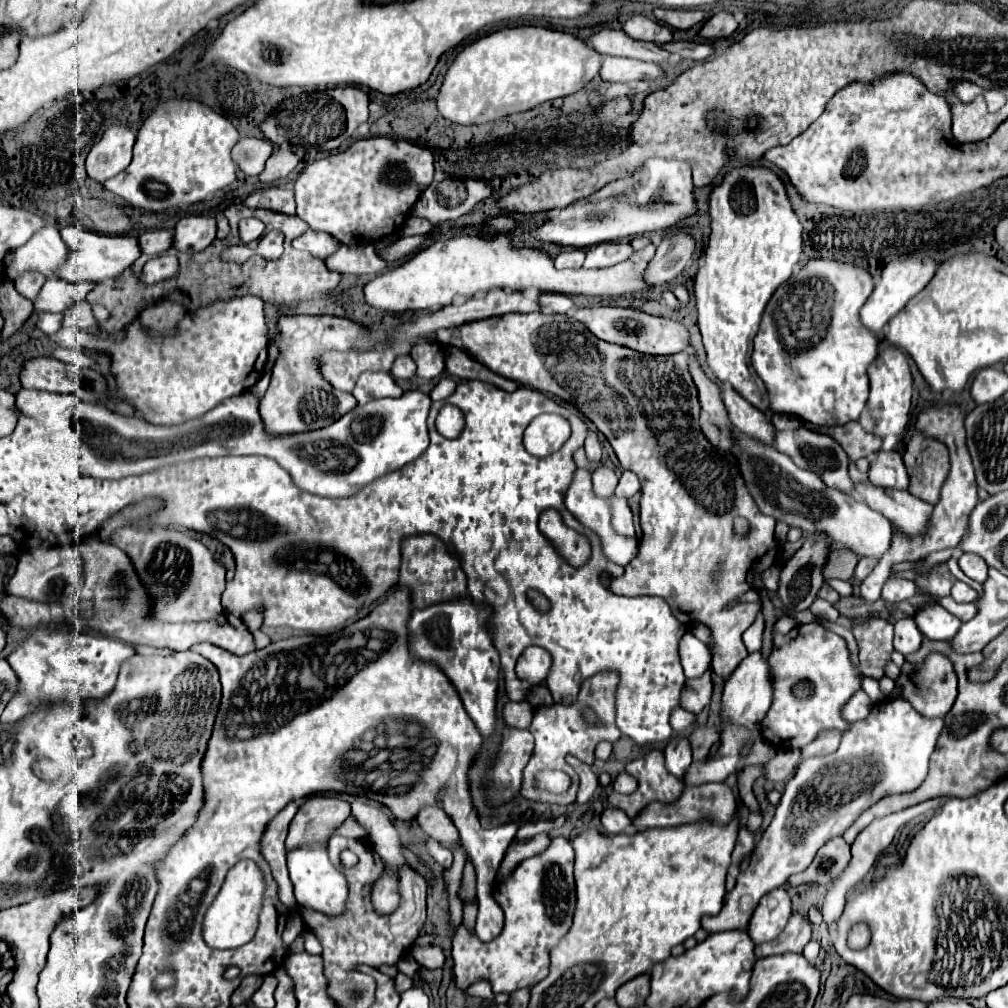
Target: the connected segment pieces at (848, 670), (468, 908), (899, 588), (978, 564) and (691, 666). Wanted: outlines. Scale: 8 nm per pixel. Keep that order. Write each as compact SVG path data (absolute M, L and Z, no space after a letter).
M822 625L794 627L786 635L774 637L774 649L770 653L772 673L776 673L776 693L768 715L762 721L764 733L772 745L784 745L784 749L800 749L812 743L822 731L844 729L842 707L860 689L862 673L856 671L848 643L824 629Z
M472 901L472 905L464 905L462 925L474 933L474 921L476 921L476 901Z
M888 579L882 587L882 601L888 603L892 609L888 609L888 615L896 617L900 615L898 609L894 609L894 605L906 601L908 597L916 595L916 585L912 581L906 581L906 579Z
M964 553L960 559L958 559L958 565L960 569L974 581L978 583L984 583L986 577L988 577L988 565L982 557L974 555L974 553Z
M690 631L680 639L680 661L688 679L702 677L710 667L708 647Z

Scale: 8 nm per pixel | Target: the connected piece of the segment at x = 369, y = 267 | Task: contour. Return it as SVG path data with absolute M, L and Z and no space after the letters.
M342 245L326 263L332 271L354 275L378 275L386 269L386 261L380 259L370 245Z

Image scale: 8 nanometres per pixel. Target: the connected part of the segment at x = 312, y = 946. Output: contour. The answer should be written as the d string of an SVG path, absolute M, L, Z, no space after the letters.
M304 929L302 931L302 937L304 937L304 949L312 955L322 954L322 945L320 945L320 939L310 931L310 929Z

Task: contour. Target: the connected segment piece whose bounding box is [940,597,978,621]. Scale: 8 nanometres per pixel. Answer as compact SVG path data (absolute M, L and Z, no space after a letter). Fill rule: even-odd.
M952 597L942 599L940 605L942 605L944 609L948 609L952 615L960 617L962 621L970 621L970 619L978 613L978 605L976 605L976 603L964 603L964 605L960 605L960 603L954 603Z

